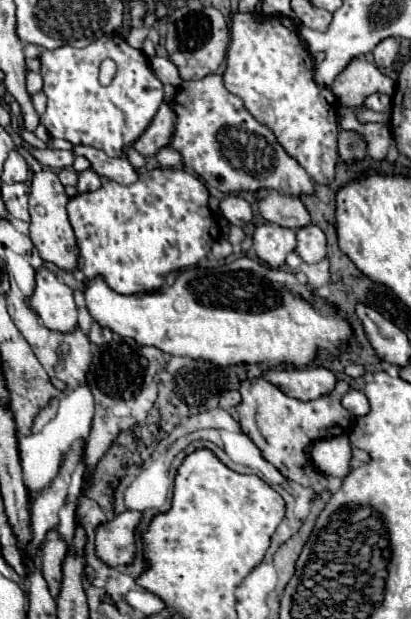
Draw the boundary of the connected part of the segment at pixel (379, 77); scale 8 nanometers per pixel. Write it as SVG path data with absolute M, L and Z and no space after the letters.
M355 57L335 79L331 91L339 99L341 105L353 107L363 105L363 99L371 93L393 95L395 81L383 75L373 63L365 57Z

